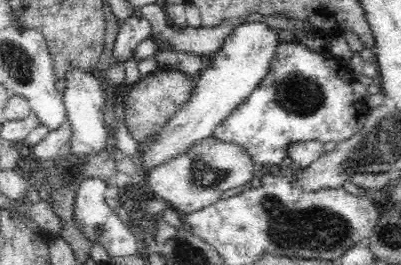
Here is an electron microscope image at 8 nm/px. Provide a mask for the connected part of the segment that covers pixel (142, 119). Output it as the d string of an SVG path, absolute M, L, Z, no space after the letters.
M158 67L154 73L141 78L133 90L128 92L125 103L124 123L129 134L137 142L147 141L167 124L181 104L191 98L193 88L194 78L175 69Z

